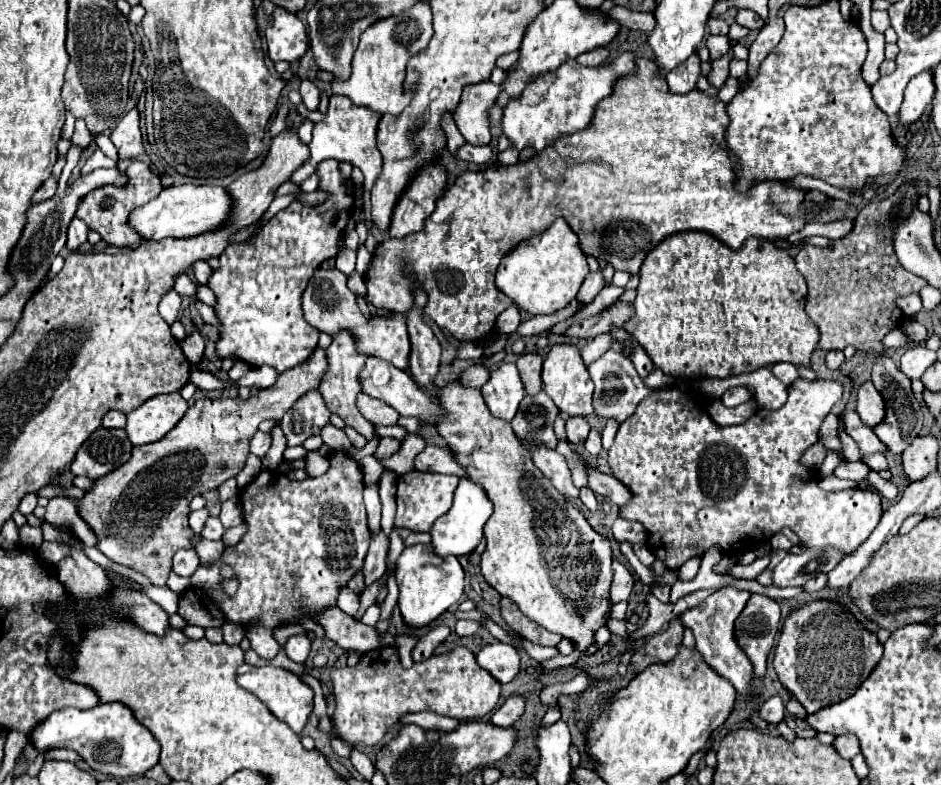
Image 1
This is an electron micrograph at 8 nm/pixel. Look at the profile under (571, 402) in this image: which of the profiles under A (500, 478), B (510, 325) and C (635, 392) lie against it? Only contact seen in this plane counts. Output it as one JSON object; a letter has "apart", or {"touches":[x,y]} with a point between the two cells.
{"A":"apart","B":"apart","C":{"touches":[592,388]}}

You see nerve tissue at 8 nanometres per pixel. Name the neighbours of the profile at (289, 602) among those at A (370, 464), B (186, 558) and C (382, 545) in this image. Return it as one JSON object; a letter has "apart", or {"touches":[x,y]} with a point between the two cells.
{"A":{"touches":[362,474]},"B":{"touches":[195,570]},"C":{"touches":[366,552]}}

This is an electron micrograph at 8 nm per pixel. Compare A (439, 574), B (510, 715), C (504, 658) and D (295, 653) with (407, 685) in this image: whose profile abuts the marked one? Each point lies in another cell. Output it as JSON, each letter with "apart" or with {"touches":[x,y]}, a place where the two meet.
{"A":"apart","B":{"touches":[494,710]},"C":{"touches":[487,670]},"D":"apart"}

